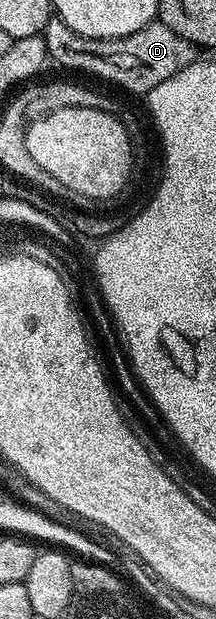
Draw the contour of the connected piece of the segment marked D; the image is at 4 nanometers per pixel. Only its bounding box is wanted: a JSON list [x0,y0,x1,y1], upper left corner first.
[43,17,199,95]

